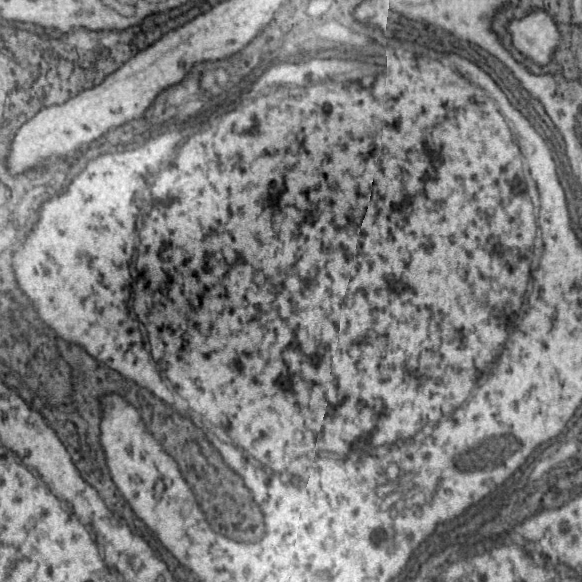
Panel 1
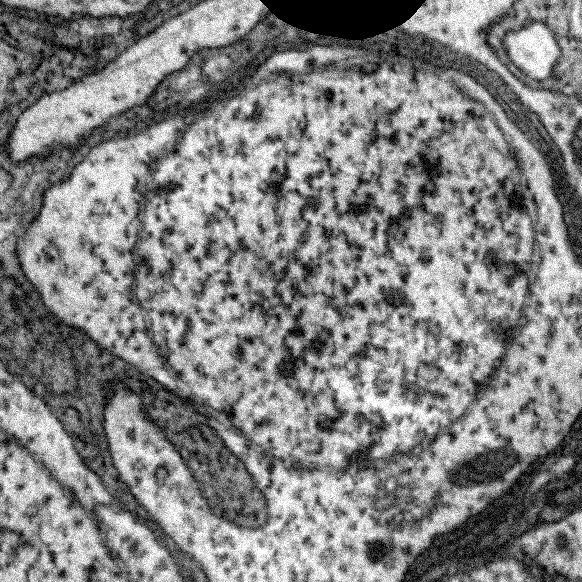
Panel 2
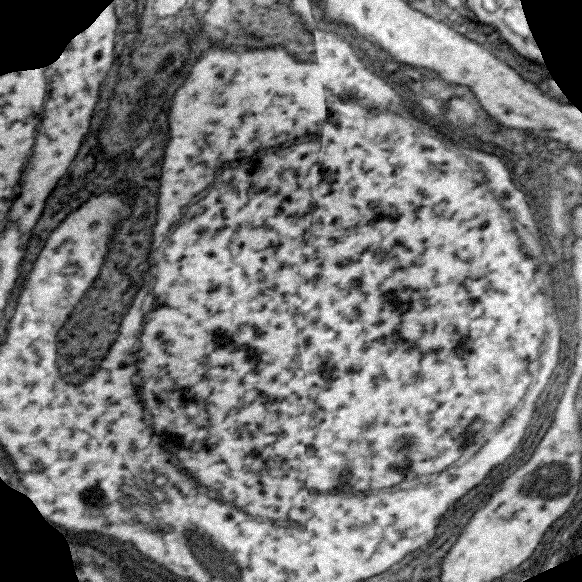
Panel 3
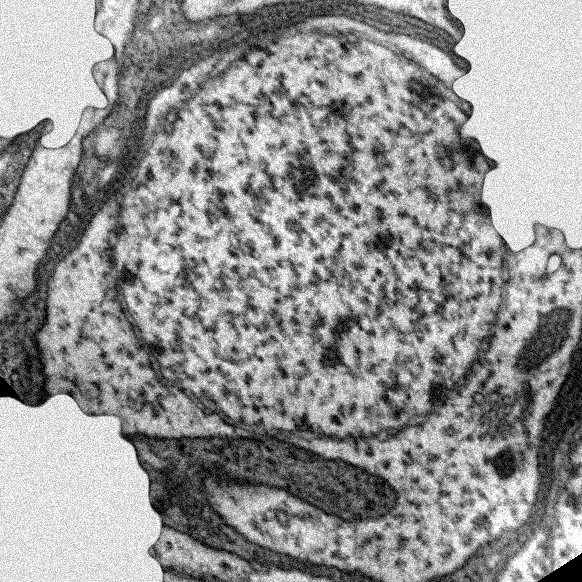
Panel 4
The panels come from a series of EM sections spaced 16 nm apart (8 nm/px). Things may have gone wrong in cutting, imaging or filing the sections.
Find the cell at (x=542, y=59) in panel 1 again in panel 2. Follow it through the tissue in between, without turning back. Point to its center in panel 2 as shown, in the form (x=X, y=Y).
(x=534, y=50)

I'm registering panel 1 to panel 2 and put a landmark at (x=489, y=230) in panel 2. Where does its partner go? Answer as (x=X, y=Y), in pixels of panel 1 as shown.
(x=491, y=216)

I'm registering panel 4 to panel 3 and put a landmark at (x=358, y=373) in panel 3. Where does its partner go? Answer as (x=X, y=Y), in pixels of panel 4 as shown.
(x=381, y=211)

